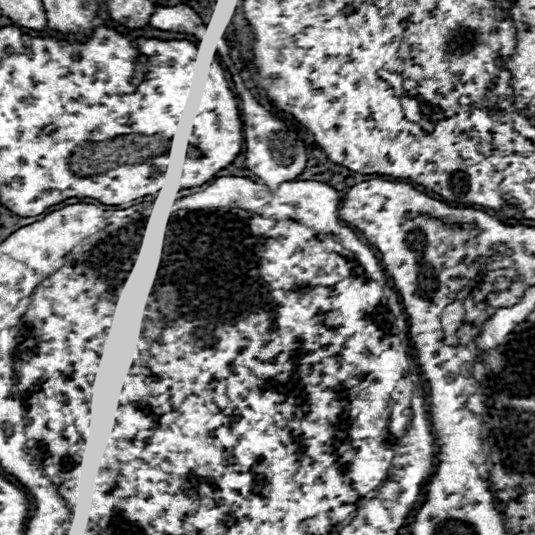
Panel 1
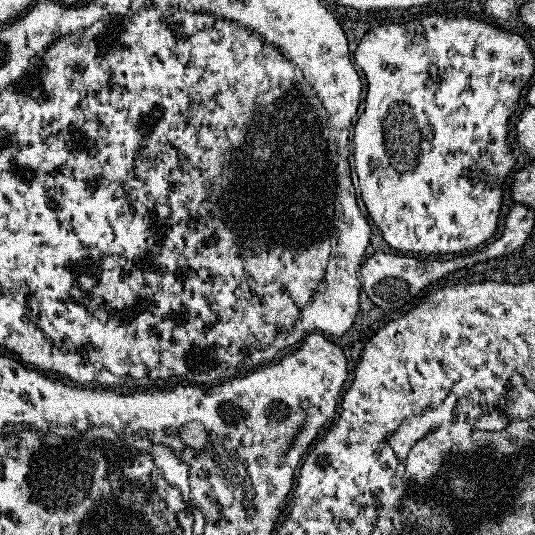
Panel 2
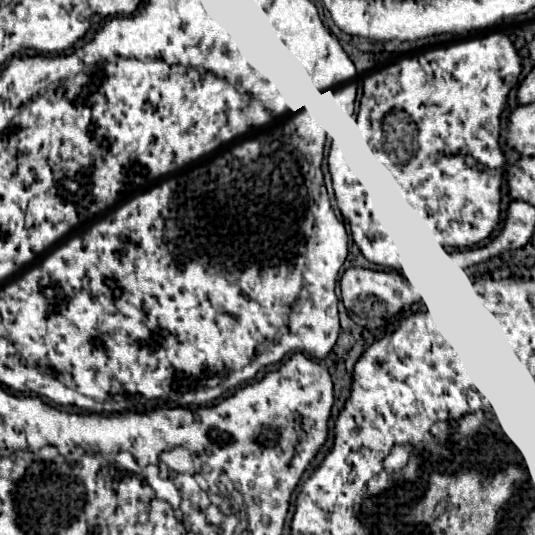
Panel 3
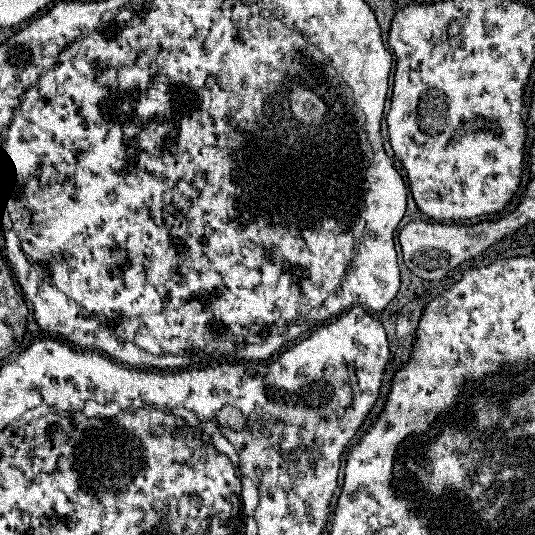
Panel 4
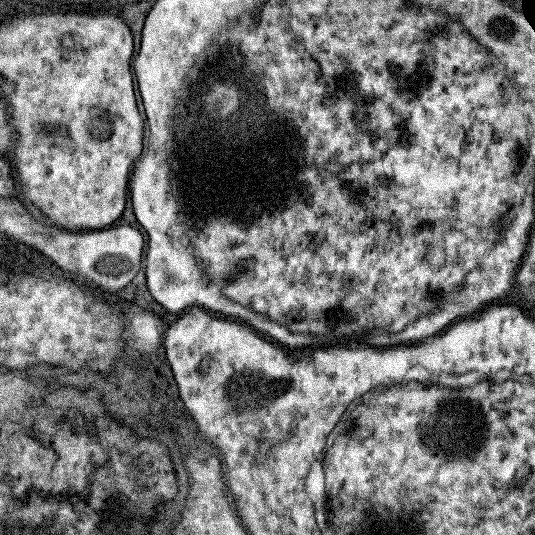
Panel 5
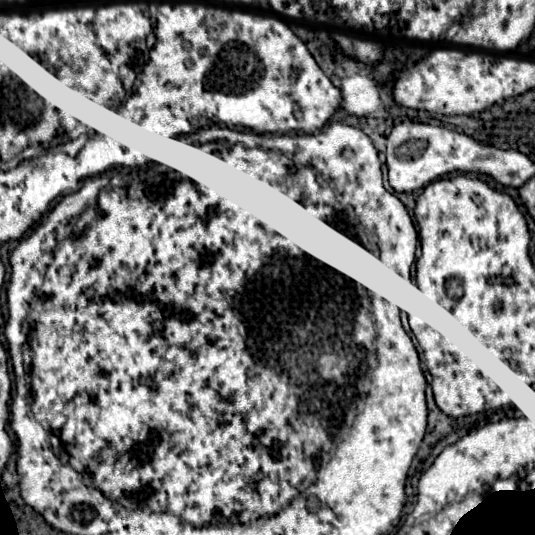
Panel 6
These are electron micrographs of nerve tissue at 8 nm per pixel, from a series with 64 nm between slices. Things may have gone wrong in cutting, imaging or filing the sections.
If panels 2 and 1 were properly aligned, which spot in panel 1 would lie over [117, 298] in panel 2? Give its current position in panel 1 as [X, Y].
[332, 414]

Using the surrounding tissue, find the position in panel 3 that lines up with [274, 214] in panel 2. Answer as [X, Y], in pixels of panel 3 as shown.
[246, 234]

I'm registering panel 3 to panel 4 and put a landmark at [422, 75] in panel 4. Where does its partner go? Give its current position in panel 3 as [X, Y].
[388, 102]

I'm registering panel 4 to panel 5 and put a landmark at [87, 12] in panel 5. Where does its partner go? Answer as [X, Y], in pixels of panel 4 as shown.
[431, 3]

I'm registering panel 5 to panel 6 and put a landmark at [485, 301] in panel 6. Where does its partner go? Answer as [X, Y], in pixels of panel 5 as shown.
[74, 109]

